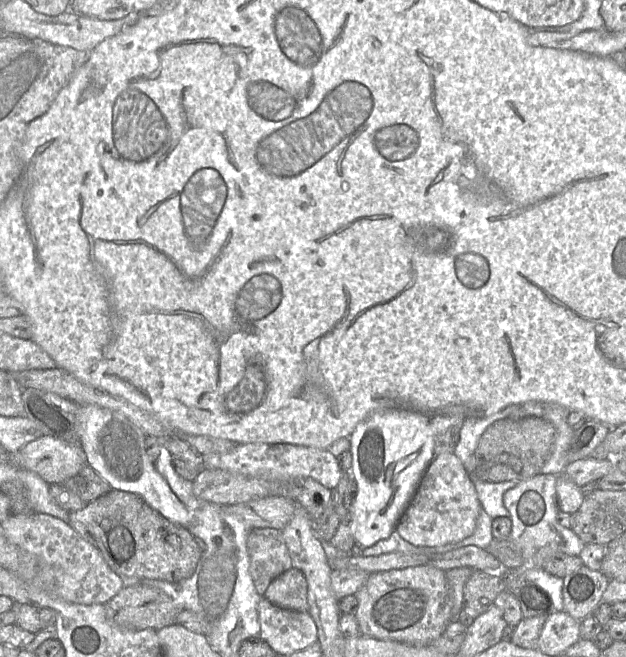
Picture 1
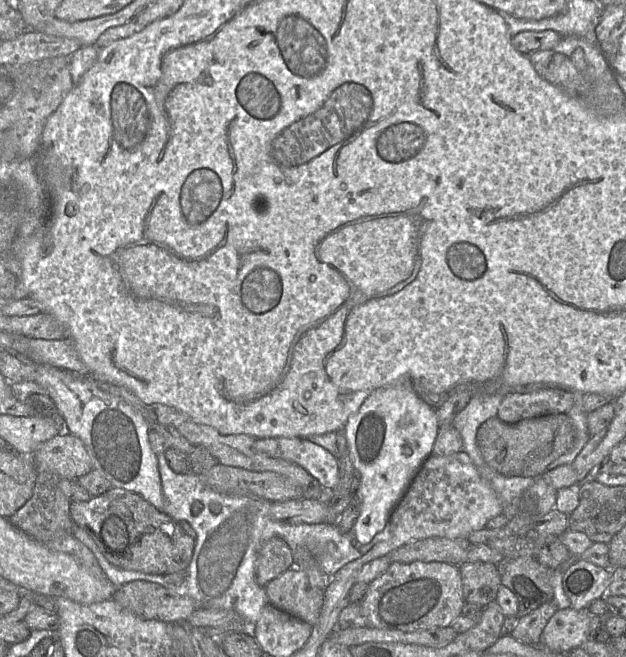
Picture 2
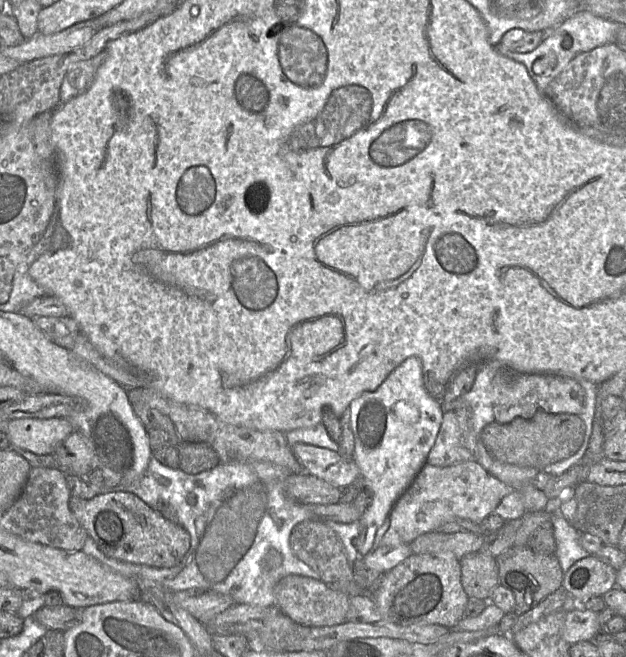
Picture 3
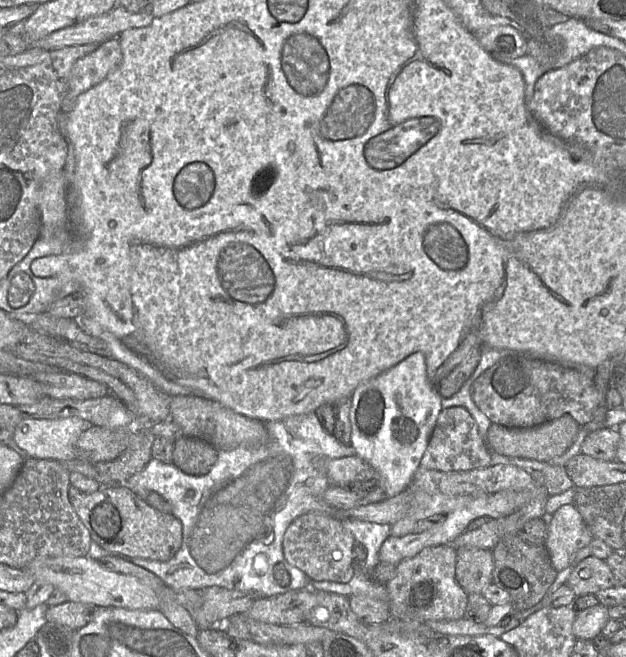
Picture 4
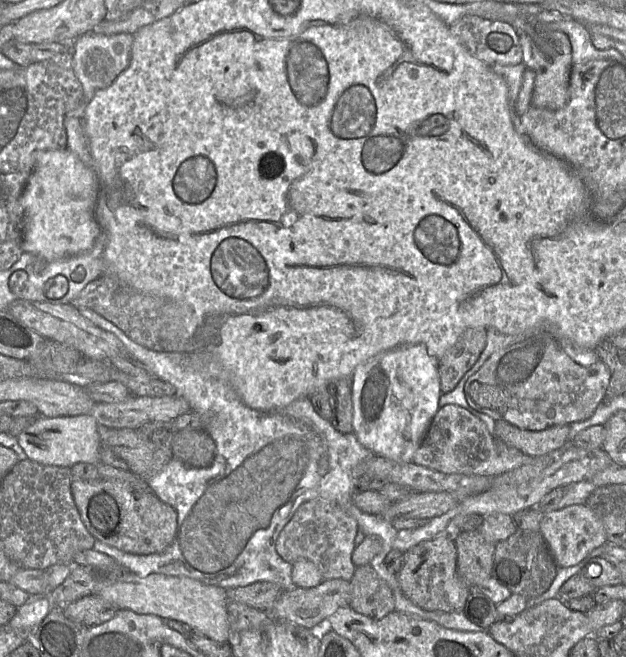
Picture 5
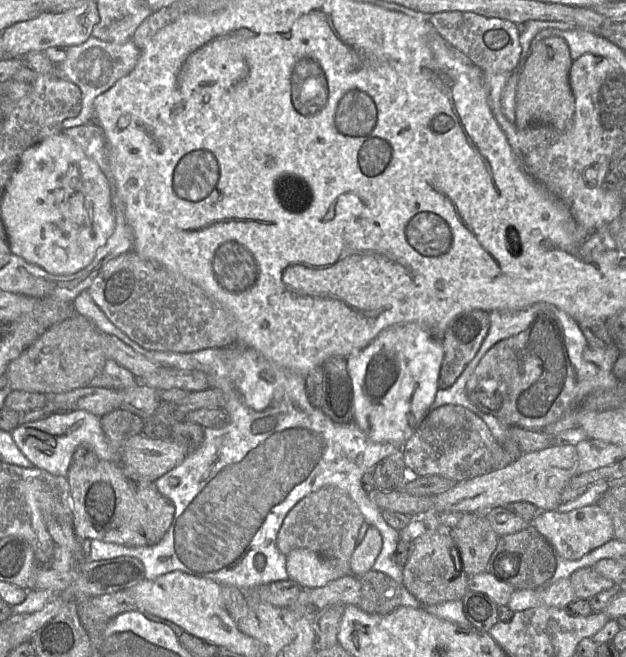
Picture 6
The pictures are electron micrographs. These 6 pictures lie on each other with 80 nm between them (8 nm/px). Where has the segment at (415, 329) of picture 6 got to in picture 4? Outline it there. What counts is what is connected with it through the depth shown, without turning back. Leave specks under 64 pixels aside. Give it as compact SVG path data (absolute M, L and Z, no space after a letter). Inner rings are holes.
M412 353L380 375L361 383L350 400L351 446L355 455L376 471L378 484L387 498L406 491L420 468L442 410L438 388L427 377L424 354Z

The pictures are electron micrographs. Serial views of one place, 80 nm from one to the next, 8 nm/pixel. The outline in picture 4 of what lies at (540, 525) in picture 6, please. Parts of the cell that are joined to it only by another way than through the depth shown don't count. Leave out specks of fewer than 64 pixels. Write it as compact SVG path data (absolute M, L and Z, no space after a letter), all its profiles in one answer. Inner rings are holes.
M573 504L561 506L548 517L545 548L554 569L559 572L574 566L574 556L593 539Z

